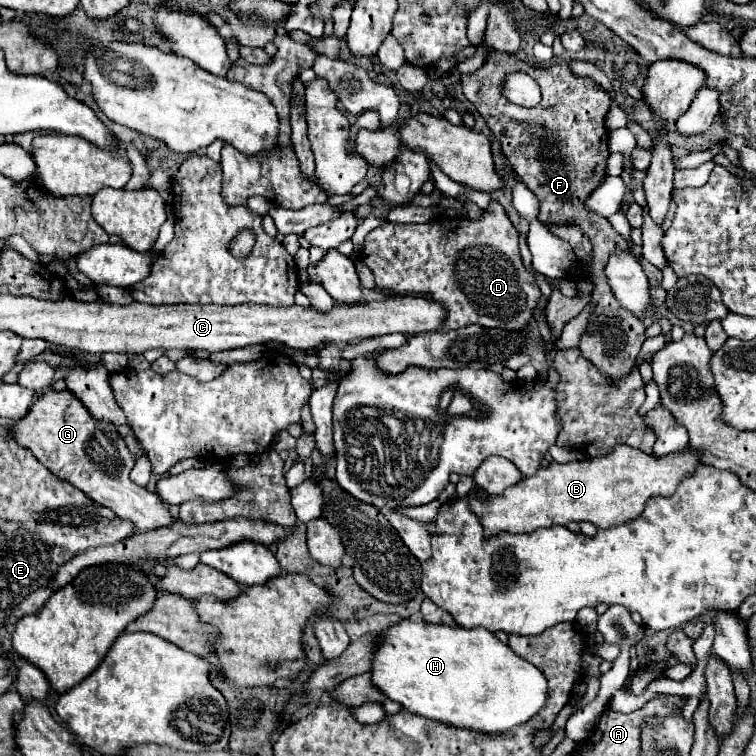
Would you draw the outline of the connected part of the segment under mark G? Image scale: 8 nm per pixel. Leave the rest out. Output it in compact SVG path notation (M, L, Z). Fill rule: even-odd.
M70 390L44 392L44 396L34 402L28 416L24 416L14 430L12 436L16 436L18 444L30 448L52 474L80 488L94 502L108 506L116 516L130 520L138 532L166 528L176 522L168 506L156 494L136 486L128 478L134 468L134 458L116 426L94 420L88 408L84 408L84 404Z

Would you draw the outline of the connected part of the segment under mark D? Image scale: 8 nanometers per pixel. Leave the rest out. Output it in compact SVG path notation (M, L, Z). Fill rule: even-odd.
M492 200L488 210L482 212L478 220L460 218L460 224L450 218L452 228L442 228L442 218L434 218L426 224L394 224L382 222L374 228L362 246L362 262L372 270L378 288L392 294L422 294L450 308L448 320L440 330L456 330L468 324L480 324L484 328L524 328L530 322L536 302L540 298L540 288L532 274L526 272L520 248L518 232L510 222L506 210L500 202Z

